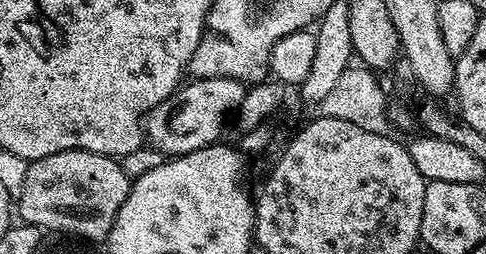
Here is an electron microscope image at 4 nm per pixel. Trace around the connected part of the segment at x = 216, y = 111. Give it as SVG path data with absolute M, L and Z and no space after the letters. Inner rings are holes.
M230 76L190 79L145 117L145 139L165 158L186 156L208 144L218 143L222 139L225 119L228 116L230 119L231 114L240 108L246 91L246 85Z

